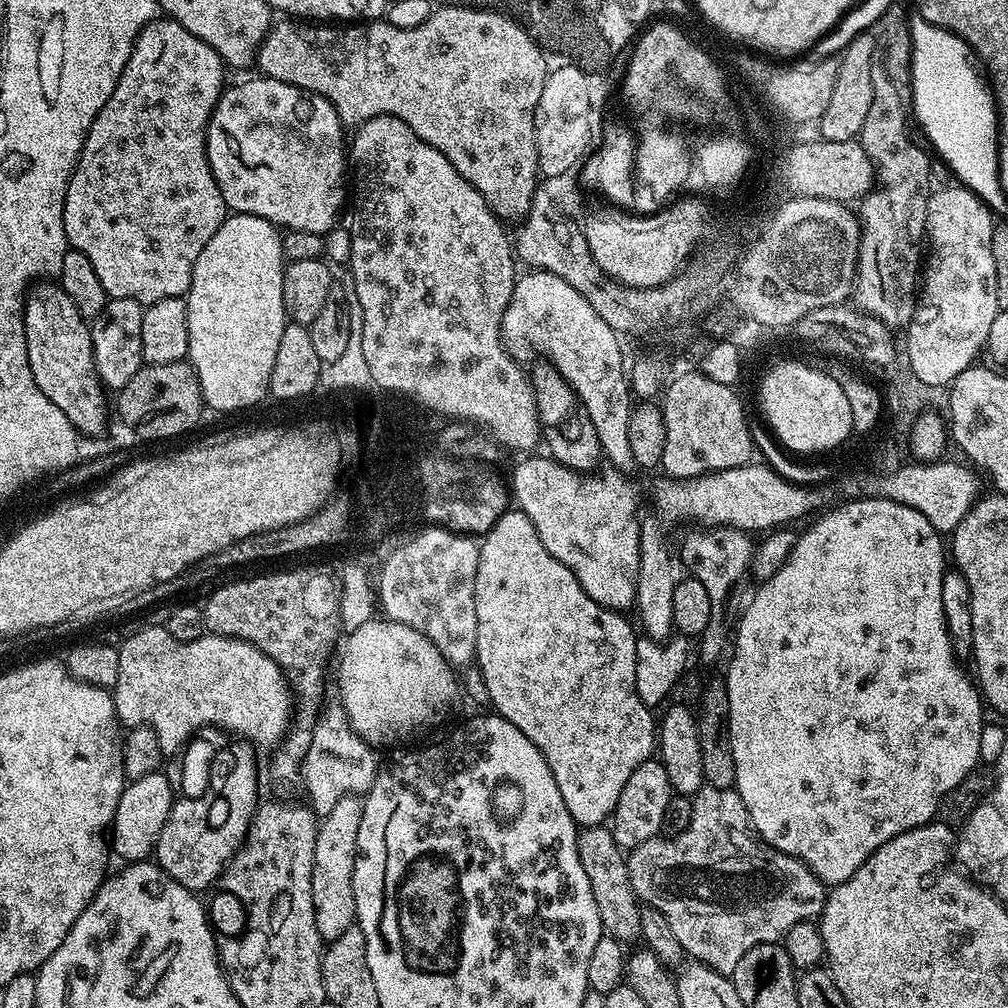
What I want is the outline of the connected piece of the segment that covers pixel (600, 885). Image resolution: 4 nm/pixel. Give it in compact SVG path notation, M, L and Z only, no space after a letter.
M603 825L583 829L577 835L577 842L582 868L590 878L591 890L598 905L601 927L621 943L637 941L641 935L641 905L630 882L625 851L614 842L611 829Z

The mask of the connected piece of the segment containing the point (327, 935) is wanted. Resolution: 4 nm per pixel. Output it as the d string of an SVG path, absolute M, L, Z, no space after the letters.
M347 796L334 806L330 814L319 821L314 846L314 866L312 867L312 893L314 894L314 918L318 922L321 941L337 940L346 930L356 924L354 906L354 862L358 826L362 822L364 809L361 797Z

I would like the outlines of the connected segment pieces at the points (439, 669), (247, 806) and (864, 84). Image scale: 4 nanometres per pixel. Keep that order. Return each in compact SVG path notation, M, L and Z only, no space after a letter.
M373 618L370 622L366 622L362 626L349 631L347 636L343 641L343 644L345 643L344 653L340 656L340 696L338 696L338 702L343 705L352 729L367 744L371 744L373 749L381 750L380 748L388 748L391 744L404 744L407 740L412 740L415 736L420 736L423 732L430 731L435 724L440 724L447 718L448 711L455 706L456 695L461 695L462 688L458 683L457 669L449 664L447 658L438 650L438 646L434 646L434 642L430 642L430 638L426 638L418 630L414 630L410 626L402 626L402 622L394 622L387 618Z
M251 747L248 748L240 748L233 754L232 769L229 772L218 773L212 780L212 789L205 796L200 796L197 800L177 799L172 805L166 818L166 826L162 826L162 834L156 843L154 860L167 876L174 878L182 886L193 890L211 889L224 872L224 868L236 857L236 851L244 844L248 828L252 824L252 815L258 807L255 756L257 753Z
M871 31L860 32L839 53L838 78L834 78L834 95L830 97L830 103L826 105L826 114L818 121L819 139L830 142L846 142L856 140L860 135L862 126L866 122L866 114L870 114L870 102L874 98L874 82L870 79L870 66L874 62L874 50L876 49L876 37Z

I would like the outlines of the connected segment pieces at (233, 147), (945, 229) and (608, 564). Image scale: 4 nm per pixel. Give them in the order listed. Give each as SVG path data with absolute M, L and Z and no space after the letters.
M259 78L260 80L244 80L241 84L225 87L220 93L220 100L212 112L212 120L208 124L208 161L210 170L218 182L218 190L222 194L225 205L233 213L245 212L251 216L261 216L269 222L284 230L310 230L321 234L328 234L337 227L336 219L340 211L345 211L346 196L344 200L344 164L346 168L346 136L344 140L345 125L340 122L340 115L336 107L324 96L314 94L310 90L302 90L293 84Z
M963 186L956 188L937 187L928 197L926 213L932 230L932 241L935 241L935 252L929 268L927 296L924 308L920 309L919 319L906 326L908 342L906 349L920 377L932 383L948 382L957 377L962 370L977 363L976 355L985 351L990 325L994 323L998 306L998 282L994 266L992 249L992 230L994 217L991 208L979 200L975 194Z
M532 454L516 469L510 472L510 496L515 507L530 518L542 538L542 546L562 562L578 578L582 590L594 598L603 608L623 613L636 603L636 580L639 578L639 530L641 517L636 514L640 508L640 496L629 477L615 470L607 470L601 476L579 472L560 464L547 455Z

